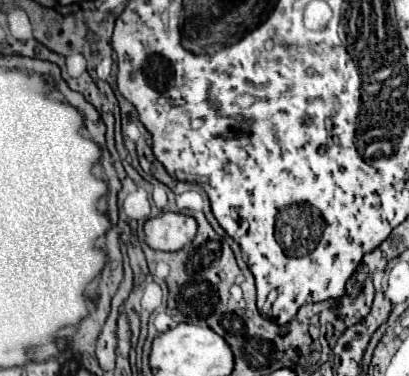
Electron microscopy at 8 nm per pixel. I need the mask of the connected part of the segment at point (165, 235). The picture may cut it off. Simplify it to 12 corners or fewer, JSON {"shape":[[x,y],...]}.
{"shape":[[161,213],[145,221],[145,243],[179,251],[197,233],[183,213]]}

